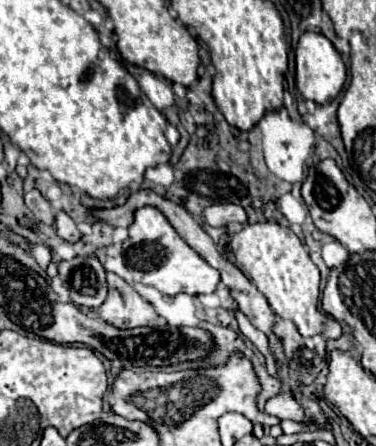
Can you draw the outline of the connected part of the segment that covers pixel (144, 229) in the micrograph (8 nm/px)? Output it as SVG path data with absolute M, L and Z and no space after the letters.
M142 207L134 213L134 223L128 229L130 247L126 249L126 265L128 269L138 271L140 283L152 285L166 295L206 295L214 293L220 283L220 273L210 267L176 231L166 223L166 217L156 207Z

